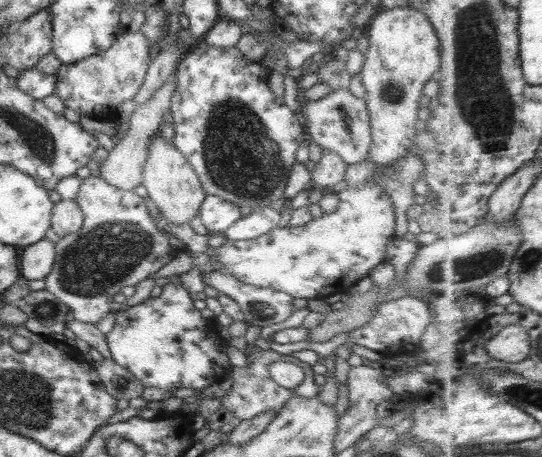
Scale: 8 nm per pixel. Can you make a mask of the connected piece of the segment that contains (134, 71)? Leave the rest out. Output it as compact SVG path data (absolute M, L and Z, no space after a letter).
M138 30L122 34L106 51L98 55L87 57L75 61L73 64L61 64L57 69L57 82L55 83L55 93L63 101L65 107L70 107L82 115L105 119L116 116L117 107L127 99L132 100L138 93L140 86L143 84L147 69L151 64L154 53L149 48L146 36Z

